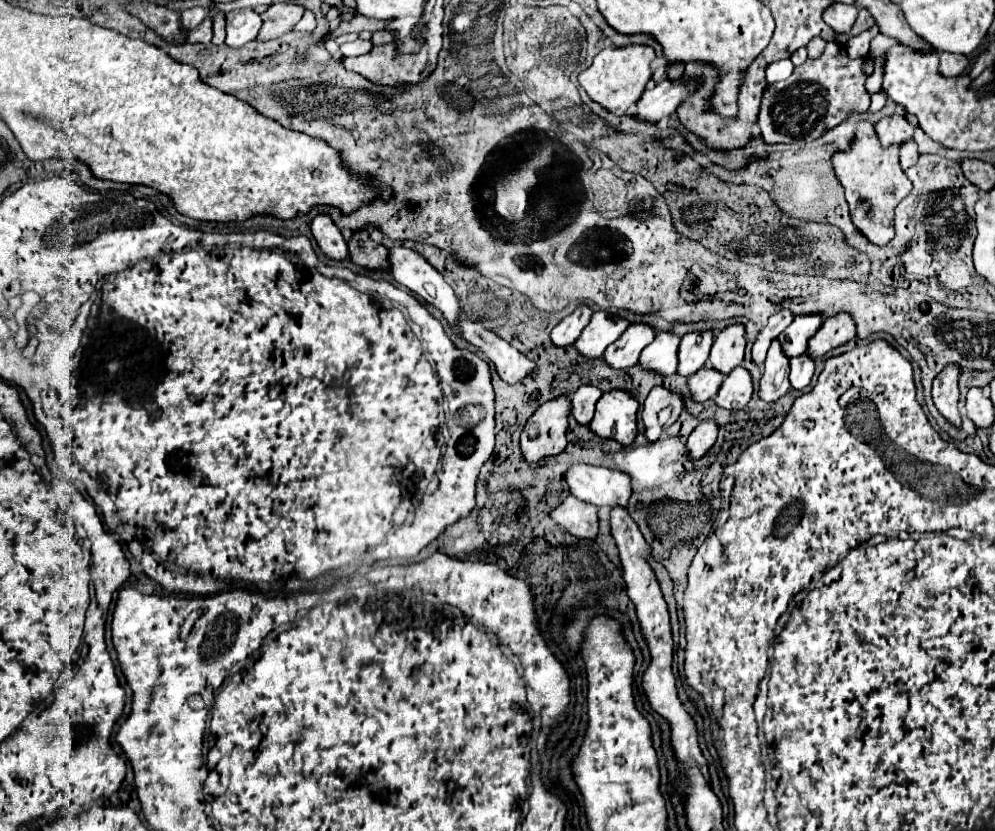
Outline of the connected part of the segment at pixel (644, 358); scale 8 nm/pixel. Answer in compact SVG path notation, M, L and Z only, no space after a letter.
M660 332L652 344L648 344L640 356L640 366L644 370L656 372L660 376L670 376L678 368L678 342L680 338L670 332Z

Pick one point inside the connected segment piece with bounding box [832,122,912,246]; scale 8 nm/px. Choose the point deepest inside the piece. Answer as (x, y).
(871, 175)

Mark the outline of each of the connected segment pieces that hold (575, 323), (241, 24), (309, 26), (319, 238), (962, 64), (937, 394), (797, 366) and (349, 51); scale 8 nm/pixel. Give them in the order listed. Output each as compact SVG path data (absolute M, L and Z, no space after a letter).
M580 306L576 312L572 312L570 316L566 316L566 318L564 318L558 326L554 326L552 332L550 332L552 344L558 346L558 348L572 346L572 344L578 340L578 336L580 336L580 332L584 330L584 326L588 324L590 316L592 316L592 310L590 310L588 306Z
M250 8L232 10L226 14L226 46L242 48L260 32L262 18Z
M306 10L302 19L295 25L294 31L312 32L316 27L316 17L311 11Z
M322 214L322 216L316 216L312 220L312 236L318 244L318 248L332 260L340 262L340 260L346 260L348 258L348 244L346 240L342 238L340 230L336 228L336 224L330 220L330 216Z
M942 52L940 54L940 74L948 76L948 78L954 78L956 74L960 74L968 64L968 58L966 56L956 56L956 54L948 54L948 52Z
M946 366L936 378L934 378L934 388L932 388L932 398L934 406L938 412L956 428L962 426L962 414L958 412L958 374L960 370L956 366Z
M808 354L790 360L790 384L794 390L802 390L810 384L814 374L814 360Z
M357 40L349 43L344 43L340 46L340 51L343 57L355 57L368 53L373 48L371 40Z

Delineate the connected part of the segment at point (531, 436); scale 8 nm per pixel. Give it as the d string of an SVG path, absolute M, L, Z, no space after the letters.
M570 398L550 400L542 404L526 422L520 436L522 458L528 464L538 464L548 456L562 454L566 448L566 430L570 416Z

